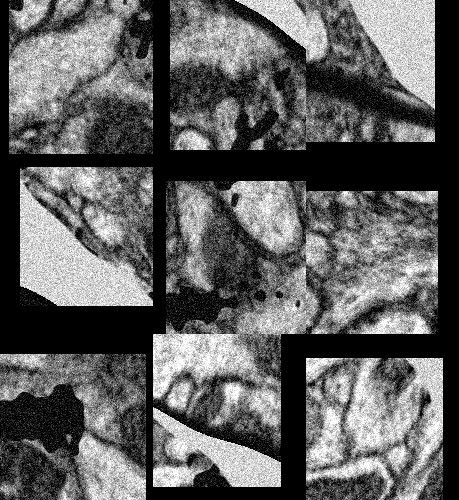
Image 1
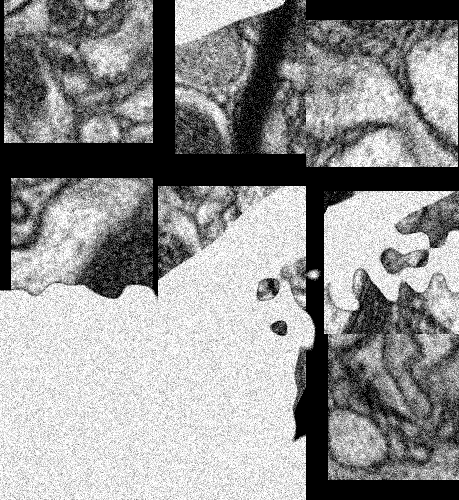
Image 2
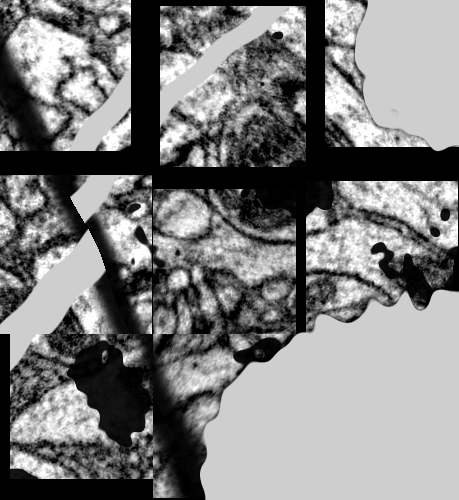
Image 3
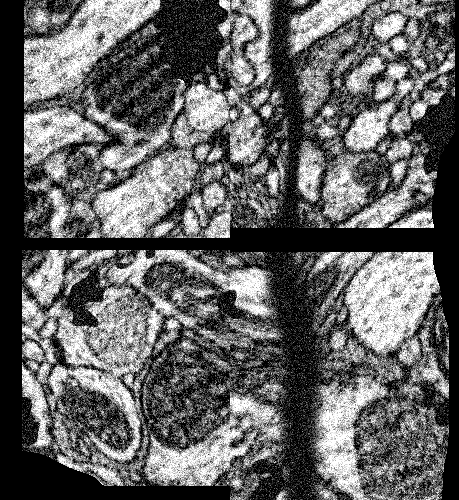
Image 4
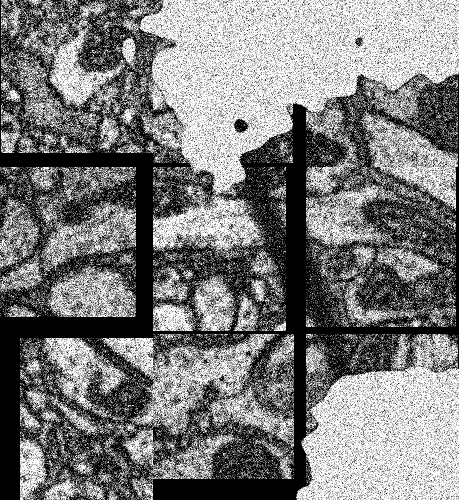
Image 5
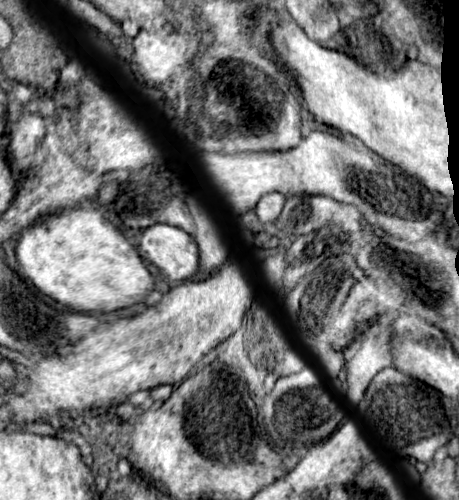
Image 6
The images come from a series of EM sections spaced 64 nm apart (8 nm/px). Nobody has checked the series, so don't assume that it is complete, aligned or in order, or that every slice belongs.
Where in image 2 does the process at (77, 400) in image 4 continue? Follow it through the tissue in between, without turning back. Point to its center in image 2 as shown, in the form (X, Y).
(184, 121)

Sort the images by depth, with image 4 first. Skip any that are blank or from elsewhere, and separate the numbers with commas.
4, 2, 3, 6, 1, 5

